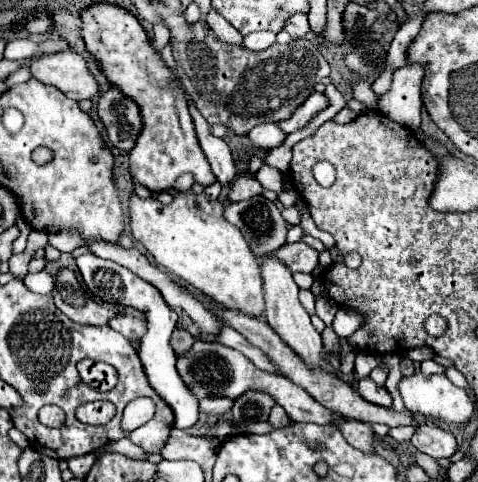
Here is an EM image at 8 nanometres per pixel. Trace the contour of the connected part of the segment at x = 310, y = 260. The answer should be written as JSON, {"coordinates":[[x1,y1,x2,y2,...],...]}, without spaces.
{"coordinates":[[303,240,281,246,275,252,275,256,279,256,279,260,283,260,283,264,287,264,287,268,293,274,295,272,313,272,319,266,319,252,311,248,309,244,305,244]]}

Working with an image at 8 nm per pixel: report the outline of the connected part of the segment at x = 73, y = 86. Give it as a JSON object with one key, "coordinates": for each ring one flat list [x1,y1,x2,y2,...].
{"coordinates":[[53,52,33,58,29,64,31,76,43,84,53,84,73,100,99,96,99,84,91,76,87,62,77,52]]}

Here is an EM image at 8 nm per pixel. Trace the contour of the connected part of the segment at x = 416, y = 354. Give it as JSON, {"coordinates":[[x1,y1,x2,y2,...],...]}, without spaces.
{"coordinates":[[413,348,409,354,405,354,409,360,413,362,423,362,423,360,431,360,435,358,435,352,429,348]]}

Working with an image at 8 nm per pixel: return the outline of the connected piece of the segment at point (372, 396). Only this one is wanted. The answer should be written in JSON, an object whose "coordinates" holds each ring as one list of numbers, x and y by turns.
{"coordinates":[[371,378,359,380,357,392,359,392,365,400,369,400,369,402,373,402,373,404,377,404,377,406,391,408,391,404,393,404,393,398,391,398,391,394,387,392,387,388,385,388,385,386,377,386]]}

